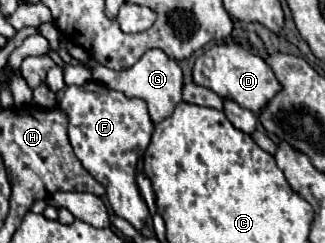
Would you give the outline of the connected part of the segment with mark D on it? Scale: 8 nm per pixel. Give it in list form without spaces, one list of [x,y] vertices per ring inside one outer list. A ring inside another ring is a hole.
[[[214,44],[196,58],[192,76],[194,84],[206,86],[214,90],[220,98],[234,100],[236,104],[252,110],[254,114],[258,114],[258,110],[262,110],[262,106],[266,106],[266,102],[270,102],[270,98],[278,94],[278,80],[274,78],[270,66],[266,66],[266,62],[260,56],[252,54],[240,44]]]

